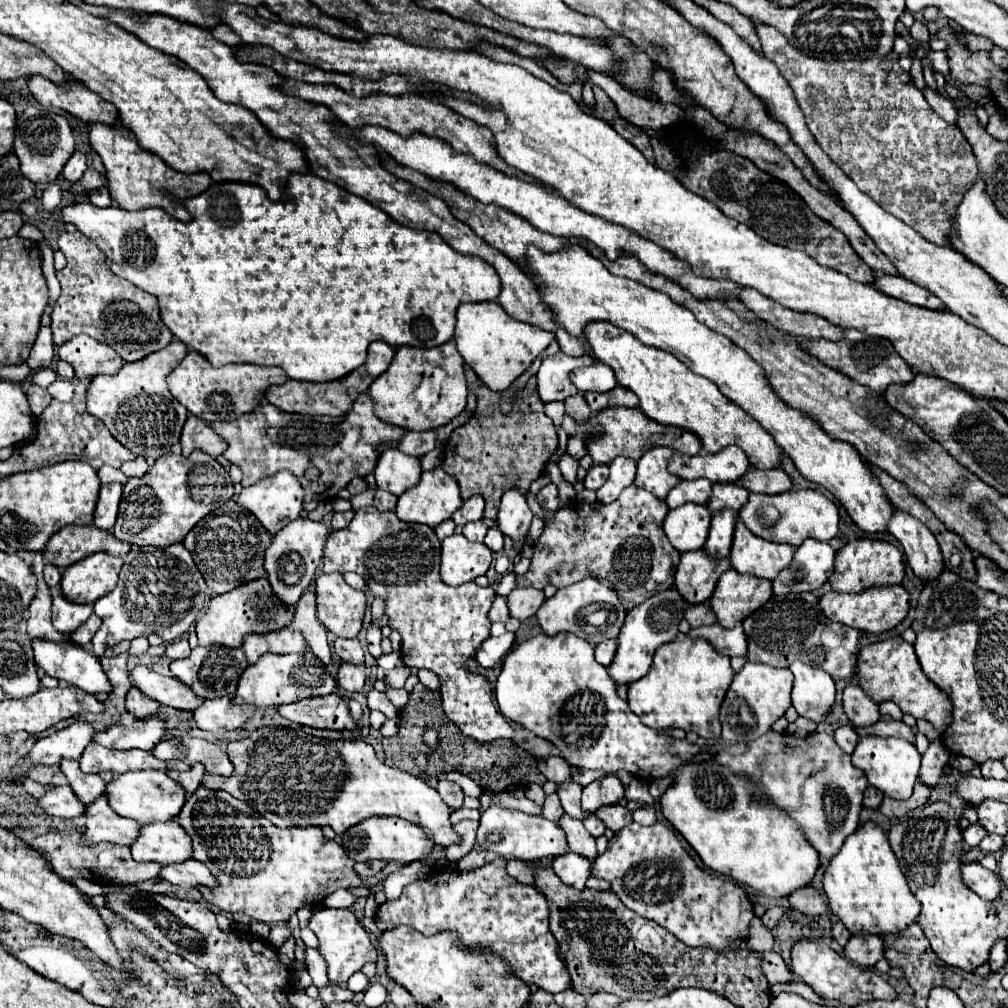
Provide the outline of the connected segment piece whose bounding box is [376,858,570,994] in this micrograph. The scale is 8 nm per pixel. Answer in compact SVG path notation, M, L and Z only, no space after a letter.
M496 858L492 864L470 872L434 868L428 878L408 884L398 900L384 902L376 914L376 926L380 930L390 930L400 924L424 936L454 932L464 948L492 950L510 966L516 978L526 984L536 984L546 992L556 994L570 986L570 974L548 928L546 898L534 886L510 878L504 858Z

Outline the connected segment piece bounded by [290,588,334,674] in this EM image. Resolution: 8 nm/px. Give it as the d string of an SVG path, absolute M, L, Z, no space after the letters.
M306 590L302 594L302 598L298 600L296 608L294 608L294 622L290 624L292 628L300 630L310 646L310 650L314 652L314 656L326 666L326 670L332 674L334 666L332 666L332 650L328 646L326 640L326 628L324 624L316 618L316 596L314 590Z

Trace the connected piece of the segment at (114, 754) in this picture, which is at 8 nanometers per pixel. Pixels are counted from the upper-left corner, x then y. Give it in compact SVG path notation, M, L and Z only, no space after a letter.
M88 744L80 756L82 772L130 772L130 770L162 770L166 772L166 762L152 756L146 750L110 750L98 744Z

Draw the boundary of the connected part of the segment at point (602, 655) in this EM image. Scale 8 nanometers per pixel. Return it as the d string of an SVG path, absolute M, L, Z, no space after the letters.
M604 640L596 646L596 660L602 664L602 666L610 666L610 662L614 660L616 656L616 648L618 648L618 642L616 640Z

